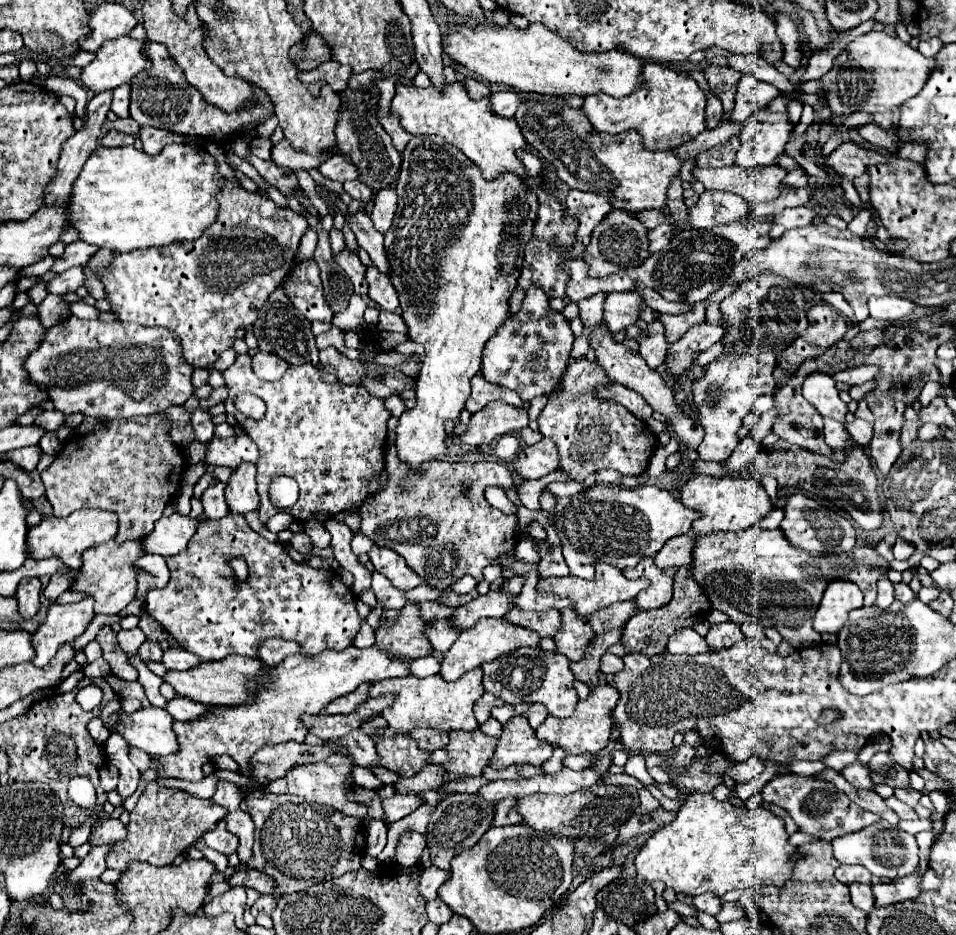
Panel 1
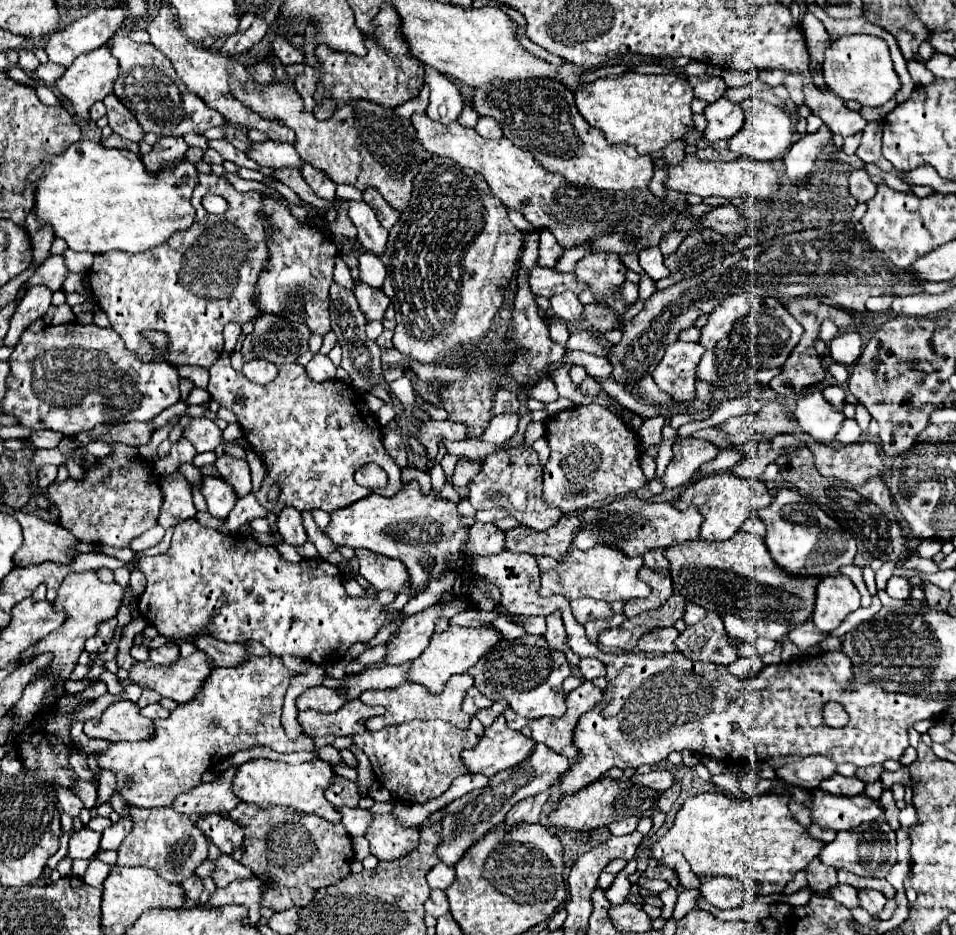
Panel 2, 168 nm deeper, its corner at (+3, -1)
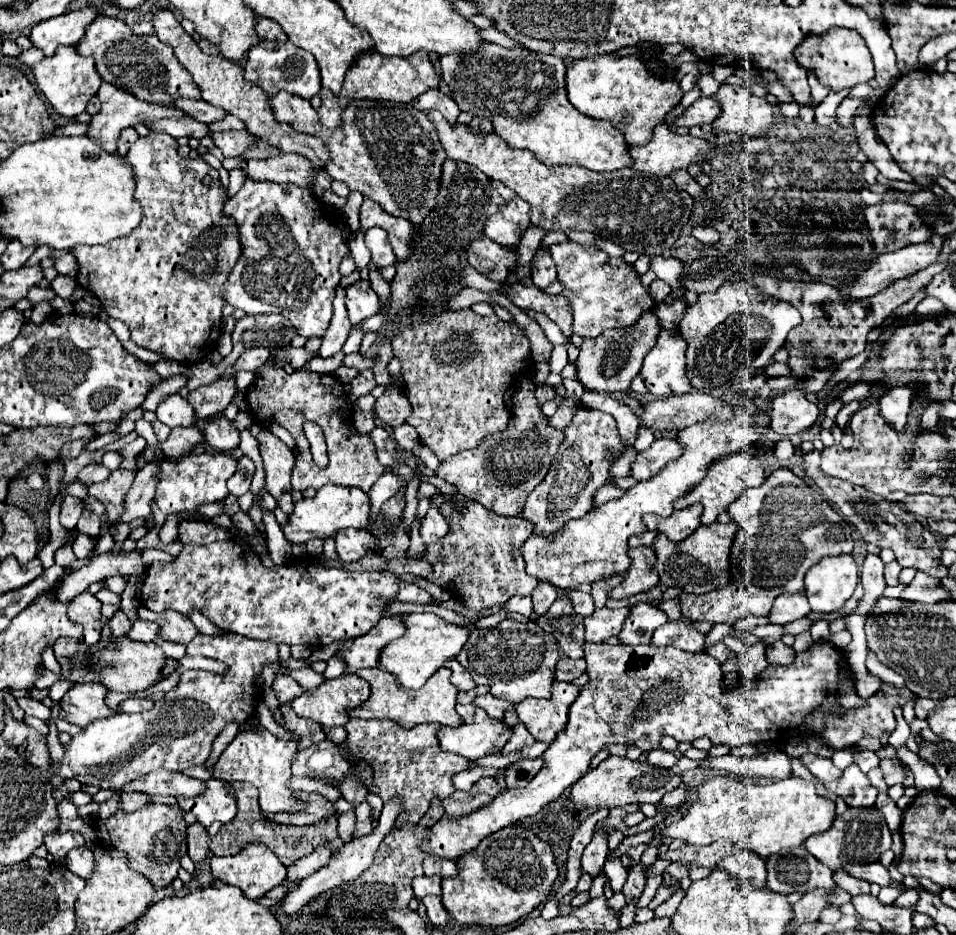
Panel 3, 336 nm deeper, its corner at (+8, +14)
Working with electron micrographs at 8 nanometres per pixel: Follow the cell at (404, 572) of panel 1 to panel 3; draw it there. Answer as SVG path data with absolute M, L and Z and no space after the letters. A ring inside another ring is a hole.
M340 529L334 537L336 553L342 561L358 561L366 555L366 549L376 549L378 537L366 529Z

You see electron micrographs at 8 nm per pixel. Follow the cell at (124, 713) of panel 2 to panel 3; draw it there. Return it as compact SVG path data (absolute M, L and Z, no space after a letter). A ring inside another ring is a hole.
M76 683L68 689L68 693L62 697L62 711L64 719L72 725L88 725L88 721L104 719L114 715L104 703L106 689L100 683Z

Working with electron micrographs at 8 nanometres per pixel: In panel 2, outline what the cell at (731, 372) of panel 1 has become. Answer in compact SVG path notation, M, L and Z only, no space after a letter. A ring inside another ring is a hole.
M685 438L673 446L673 458L663 474L665 488L677 488L687 484L693 474L719 454L719 448L709 440Z

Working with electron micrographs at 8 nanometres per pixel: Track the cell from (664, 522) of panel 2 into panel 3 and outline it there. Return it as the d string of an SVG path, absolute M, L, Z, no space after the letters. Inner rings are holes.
M694 503L686 509L674 511L670 517L666 519L654 519L656 523L648 525L654 527L658 533L668 535L672 541L682 541L688 535L692 535L696 531L696 527L700 527L700 513L702 513L702 505Z

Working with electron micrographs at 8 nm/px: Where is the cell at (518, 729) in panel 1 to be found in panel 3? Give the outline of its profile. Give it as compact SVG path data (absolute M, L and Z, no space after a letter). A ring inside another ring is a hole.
M476 707L472 723L462 723L458 727L438 727L436 737L444 751L476 761L480 757L500 753L510 737L510 727L488 717L484 709Z

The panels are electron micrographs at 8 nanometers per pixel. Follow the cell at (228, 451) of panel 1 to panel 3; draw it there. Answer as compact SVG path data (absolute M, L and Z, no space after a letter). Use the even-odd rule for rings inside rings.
M178 393L168 395L156 409L156 417L160 423L172 427L192 427L194 425L194 409L192 405L180 397Z

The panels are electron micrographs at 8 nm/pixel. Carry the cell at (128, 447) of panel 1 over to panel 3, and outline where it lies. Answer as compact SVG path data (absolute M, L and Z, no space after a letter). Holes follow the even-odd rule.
M116 469L104 483L94 483L88 487L90 497L96 497L104 503L110 523L114 523L116 517L124 513L124 493L128 493L132 481L134 481L134 471Z

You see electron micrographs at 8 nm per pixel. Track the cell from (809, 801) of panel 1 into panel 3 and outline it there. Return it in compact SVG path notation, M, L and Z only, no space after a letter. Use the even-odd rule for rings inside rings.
M856 767L856 775L854 771L844 771L844 775L846 777L840 779L840 795L846 799L848 807L872 807L878 791L876 787L872 787L872 783L860 771L860 767ZM850 775L854 775L852 781Z

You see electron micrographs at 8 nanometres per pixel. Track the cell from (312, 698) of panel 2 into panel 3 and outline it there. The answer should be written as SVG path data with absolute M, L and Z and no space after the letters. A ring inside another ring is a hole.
M278 675L274 679L274 683L272 683L272 689L274 689L274 693L276 693L280 703L292 701L292 699L296 699L304 691L290 675Z

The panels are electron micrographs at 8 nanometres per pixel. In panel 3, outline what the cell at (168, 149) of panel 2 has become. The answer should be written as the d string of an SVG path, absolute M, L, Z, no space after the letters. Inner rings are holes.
M150 133L148 137L140 137L128 151L126 155L126 161L128 165L132 167L134 171L134 179L136 179L136 189L134 189L134 199L142 205L142 221L140 225L126 237L118 237L114 241L108 241L104 245L74 245L70 249L70 253L76 257L76 263L78 263L78 275L76 275L76 281L80 287L84 289L90 289L102 303L102 307L106 309L106 313L112 317L112 319L120 319L124 321L130 331L132 331L132 341L138 343L140 347L144 349L150 349L150 351L156 351L160 353L164 359L170 359L170 361L178 361L182 365L194 365L196 361L202 361L206 357L212 355L212 351L216 349L216 343L218 343L218 337L222 335L220 327L222 327L222 307L224 307L224 297L220 297L220 285L224 283L224 277L228 277L228 273L232 271L232 265L236 265L236 259L240 257L240 243L238 243L238 237L236 237L236 225L232 225L232 221L228 221L228 217L222 217L222 207L228 199L228 193L226 189L218 183L218 171L212 169L208 163L204 163L200 157L198 159L180 159L180 155L176 153L176 139L174 137L168 137L166 133ZM210 175L212 183L206 191L206 185L202 183L202 179Z

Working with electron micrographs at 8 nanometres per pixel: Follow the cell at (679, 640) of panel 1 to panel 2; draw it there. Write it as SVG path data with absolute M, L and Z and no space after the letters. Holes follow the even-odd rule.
M661 628L657 632L651 632L651 636L641 638L641 646L637 646L643 652L675 652L675 640L679 638L679 632L675 628Z

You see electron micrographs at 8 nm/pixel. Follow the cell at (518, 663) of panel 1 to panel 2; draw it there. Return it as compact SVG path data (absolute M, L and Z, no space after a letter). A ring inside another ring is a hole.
M525 634L517 640L501 640L497 648L491 648L473 668L469 668L469 674L485 696L491 700L507 700L521 716L561 718L565 714L565 692L561 684L571 674L571 668L565 654L551 650L543 636Z

